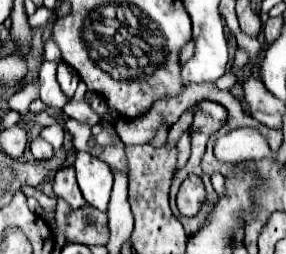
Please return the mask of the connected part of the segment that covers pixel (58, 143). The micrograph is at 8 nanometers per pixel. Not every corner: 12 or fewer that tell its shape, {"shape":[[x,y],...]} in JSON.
{"shape":[[52,124],[42,128],[40,136],[52,144],[62,148],[64,126]]}

